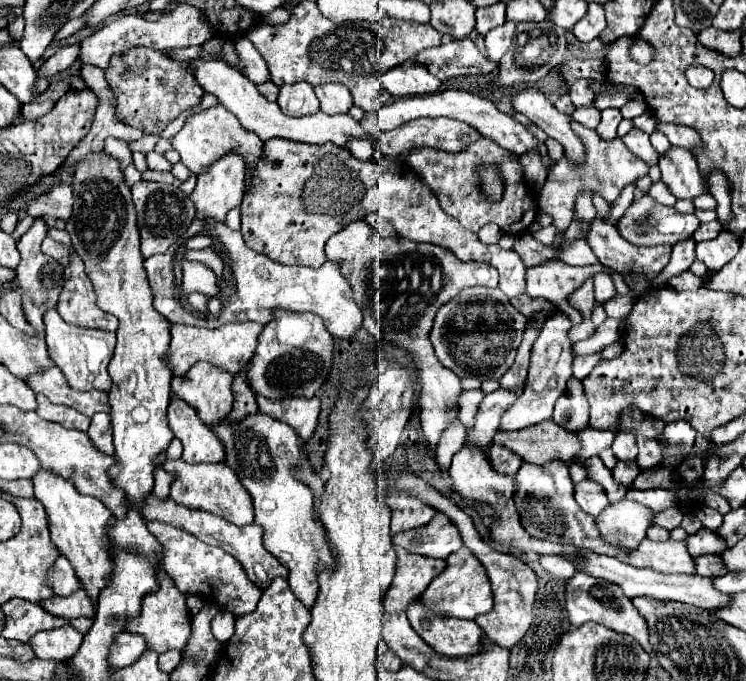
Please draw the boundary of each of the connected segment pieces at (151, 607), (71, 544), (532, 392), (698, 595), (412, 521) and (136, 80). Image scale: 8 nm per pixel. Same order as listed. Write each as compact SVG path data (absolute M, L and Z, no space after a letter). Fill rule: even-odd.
M160 575L160 591L156 595L144 597L140 617L128 619L126 631L144 635L148 639L148 649L154 649L156 653L164 653L170 649L182 651L188 645L192 631L190 631L190 615L186 609L186 597L180 595L180 591L176 591L176 587L168 579L168 575Z
M40 467L32 481L34 497L44 503L54 545L64 557L74 563L76 575L80 575L80 581L84 583L84 591L88 591L92 595L92 601L96 603L100 587L104 587L104 579L108 577L108 555L104 555L104 527L110 521L112 511L104 503L100 503L100 499L82 495L70 479L64 479L52 469Z
M556 313L550 319L544 321L540 337L536 339L534 347L532 347L532 357L530 357L530 371L528 371L528 383L522 391L522 395L516 399L516 403L512 407L508 407L508 411L504 413L502 419L502 429L506 431L514 431L514 429L524 429L530 425L536 425L540 421L546 421L552 417L552 409L556 399L566 391L566 381L572 377L572 361L574 361L574 353L572 353L572 341L568 339L568 331L558 331L558 323L566 319L568 323L568 315L566 313Z
M584 551L584 555L588 555L588 567L584 567L584 573L600 577L600 579L608 579L610 583L618 583L624 595L628 595L630 599L646 595L646 597L654 597L660 601L680 601L680 603L688 603L700 609L710 609L710 611L714 611L716 607L724 607L730 601L730 595L716 591L712 587L712 581L700 575L666 575L666 573L658 573L652 569L638 569L634 565L622 563L608 555L598 555L590 551Z
M390 491L386 503L392 509L392 533L418 529L438 513L422 497L410 495L408 491Z
M134 47L112 55L112 63L104 69L104 75L116 99L116 119L154 135L160 135L180 113L200 105L204 97L202 87L180 63L172 63L168 55L154 49Z

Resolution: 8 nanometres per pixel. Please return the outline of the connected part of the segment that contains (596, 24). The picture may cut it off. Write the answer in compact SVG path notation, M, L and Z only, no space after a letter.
M590 3L586 17L582 17L582 19L572 27L572 33L576 35L578 41L592 41L592 39L596 39L604 29L606 29L604 7L602 7L602 5L596 5L596 3Z

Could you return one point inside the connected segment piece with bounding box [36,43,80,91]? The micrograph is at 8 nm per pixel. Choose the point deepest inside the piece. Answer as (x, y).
(65, 56)

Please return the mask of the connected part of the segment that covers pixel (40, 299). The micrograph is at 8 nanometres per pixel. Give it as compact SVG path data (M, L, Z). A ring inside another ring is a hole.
M38 217L34 221L34 225L30 227L30 231L26 235L22 235L22 239L18 241L18 251L22 255L22 261L20 265L16 267L16 287L20 289L22 293L22 311L24 311L24 317L26 321L34 327L34 331L38 335L44 335L44 323L42 323L42 315L48 311L48 309L54 309L56 303L58 303L58 297L64 289L64 267L56 261L52 261L50 257L42 255L40 251L40 243L42 239L46 237L46 223L42 217Z

